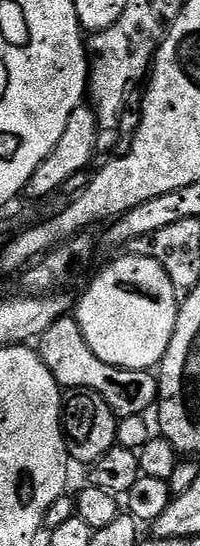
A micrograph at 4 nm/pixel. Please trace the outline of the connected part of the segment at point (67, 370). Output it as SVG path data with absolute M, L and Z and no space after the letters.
M67 316L56 320L48 332L37 339L36 349L38 355L44 360L48 372L57 380L59 387L71 390L91 390L100 396L112 408L112 412L119 419L145 415L146 409L153 407L158 401L158 380L149 370L133 370L132 368L116 368L104 364L92 348L84 340L78 327L78 319Z

